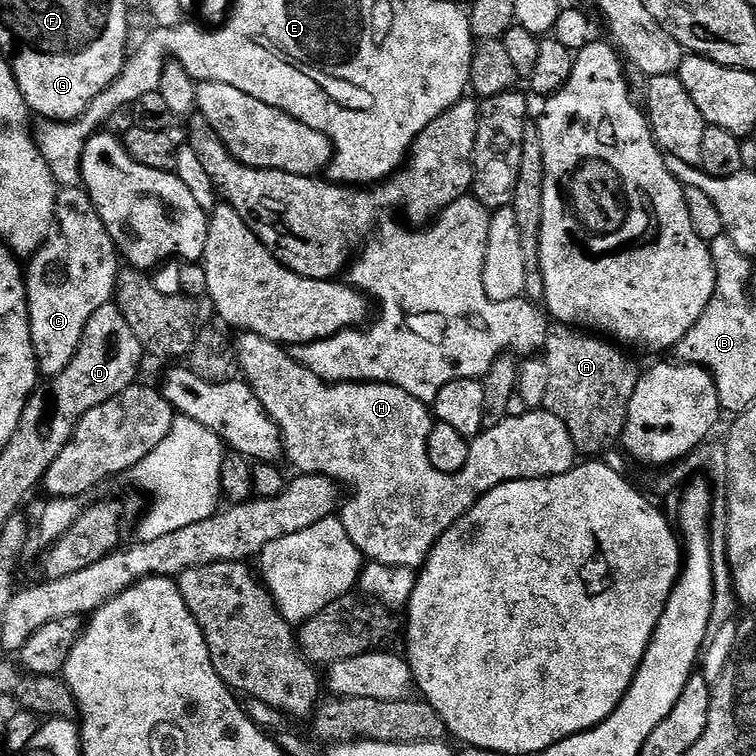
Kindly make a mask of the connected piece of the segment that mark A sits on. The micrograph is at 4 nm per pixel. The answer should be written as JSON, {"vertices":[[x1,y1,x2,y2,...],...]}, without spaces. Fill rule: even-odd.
{"vertices":[[556,322,548,329,542,349,542,359,550,366,544,408,570,430,577,453,584,455,585,452,588,455,585,457,603,457,624,439,630,398,634,398,642,372,623,351,627,352,599,335,573,328,570,324]]}

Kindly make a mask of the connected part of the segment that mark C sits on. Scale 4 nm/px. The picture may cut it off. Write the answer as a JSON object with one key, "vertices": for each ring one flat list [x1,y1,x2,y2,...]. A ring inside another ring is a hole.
{"vertices":[[83,187,60,188,56,194,54,231,48,241,27,261,24,278,30,338,36,351,36,366,41,377,57,376,62,374,62,370,66,370,66,366,70,366,82,342,86,322,90,322,94,310,102,310,102,306,113,303,116,294,116,275,120,273,121,267,122,260,117,253,116,244,110,238,87,192]]}

